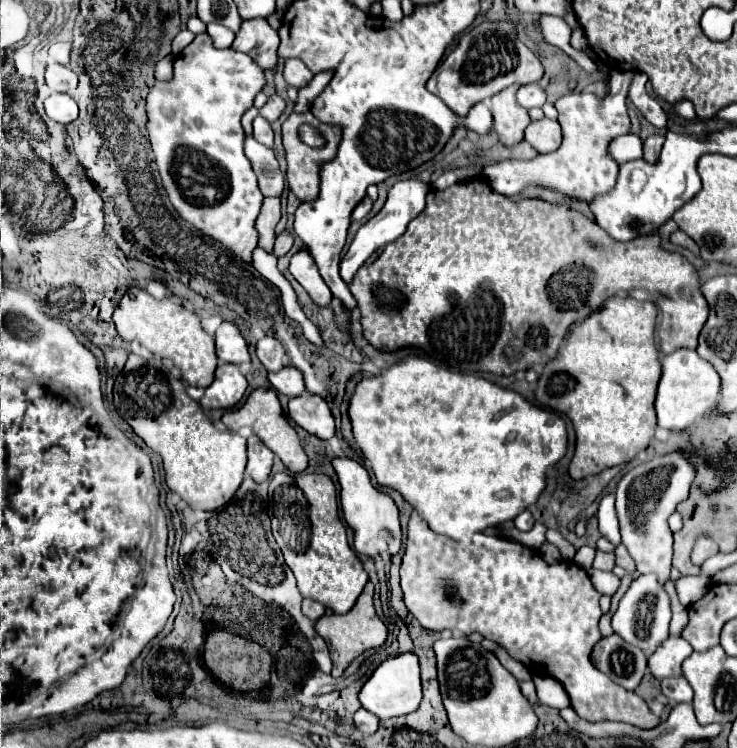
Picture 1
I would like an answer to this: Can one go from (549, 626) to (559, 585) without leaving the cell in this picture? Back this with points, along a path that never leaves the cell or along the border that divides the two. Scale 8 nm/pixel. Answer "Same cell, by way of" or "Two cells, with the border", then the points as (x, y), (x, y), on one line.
Same cell, by way of (555, 607)

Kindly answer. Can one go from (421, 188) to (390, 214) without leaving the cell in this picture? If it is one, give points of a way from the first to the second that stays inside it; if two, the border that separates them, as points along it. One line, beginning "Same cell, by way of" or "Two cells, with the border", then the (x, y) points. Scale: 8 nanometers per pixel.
Same cell, by way of (403, 202), (400, 219)

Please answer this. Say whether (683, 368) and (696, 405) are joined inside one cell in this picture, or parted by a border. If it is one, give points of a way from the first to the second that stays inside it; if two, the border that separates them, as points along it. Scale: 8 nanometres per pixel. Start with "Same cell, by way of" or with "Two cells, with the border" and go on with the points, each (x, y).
Same cell, by way of (693, 386)

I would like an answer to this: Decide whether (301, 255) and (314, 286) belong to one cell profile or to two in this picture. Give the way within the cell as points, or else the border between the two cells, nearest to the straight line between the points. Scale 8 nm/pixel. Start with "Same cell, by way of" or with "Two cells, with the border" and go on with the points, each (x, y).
Same cell, by way of (311, 282)

